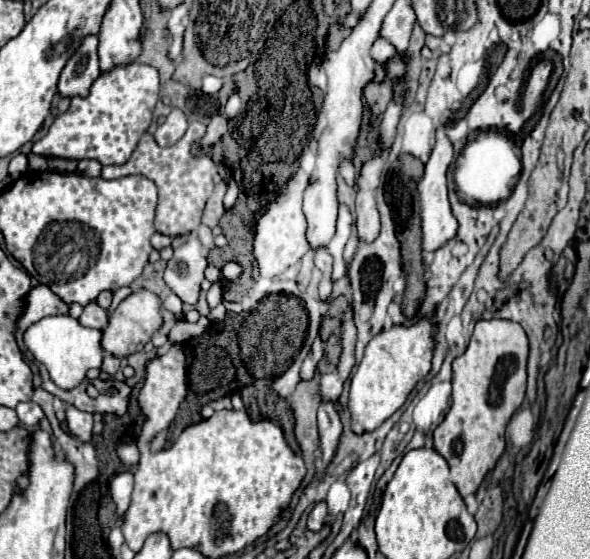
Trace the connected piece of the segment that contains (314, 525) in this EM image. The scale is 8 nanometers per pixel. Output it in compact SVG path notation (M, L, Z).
M317 502L315 508L311 510L309 518L307 518L307 528L313 530L313 532L319 532L325 524L325 518L327 518L327 504L325 502Z

